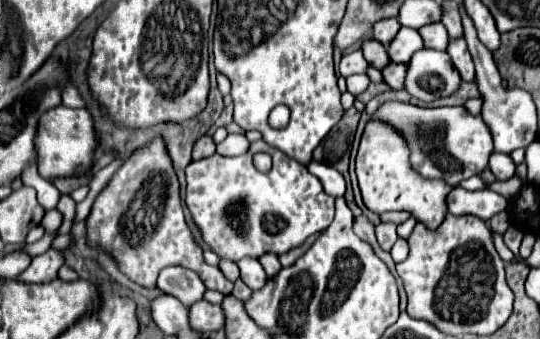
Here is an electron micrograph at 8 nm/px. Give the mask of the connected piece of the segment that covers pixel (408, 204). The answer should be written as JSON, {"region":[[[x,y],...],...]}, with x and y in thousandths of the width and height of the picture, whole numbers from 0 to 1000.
{"region":[[[694,345],[676,369],[665,451],[661,451],[661,528],[672,575],[672,599],[691,628],[706,634],[713,622],[757,622],[776,658],[791,676],[809,676],[828,634],[824,575],[839,558],[824,546],[824,534],[787,528],[780,522],[757,475],[757,434],[750,428],[750,404],[728,381],[728,369],[713,369]]]}

